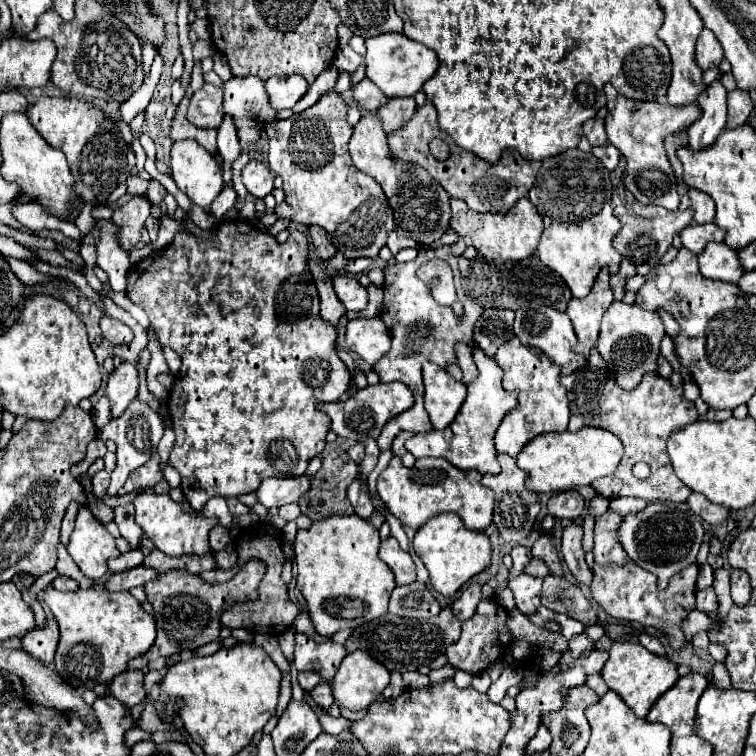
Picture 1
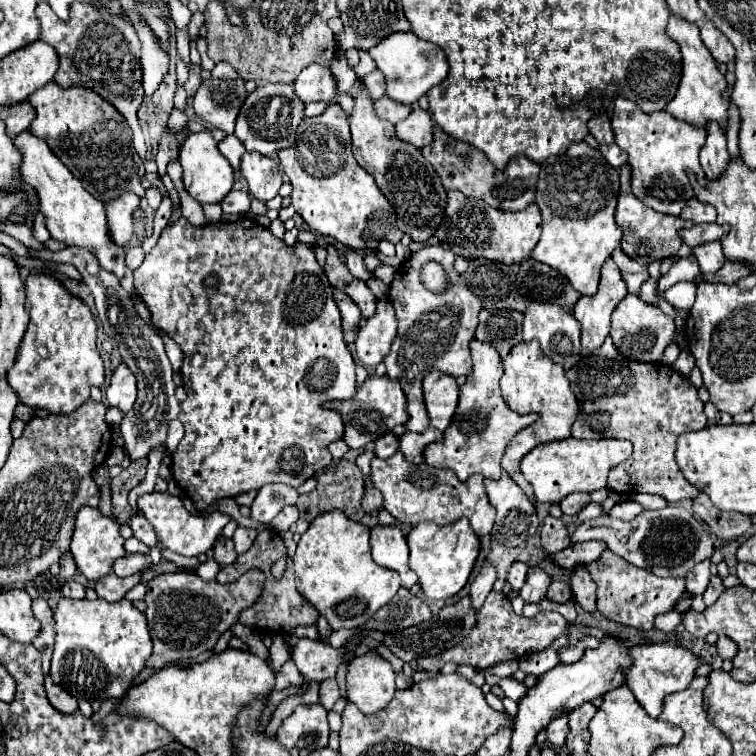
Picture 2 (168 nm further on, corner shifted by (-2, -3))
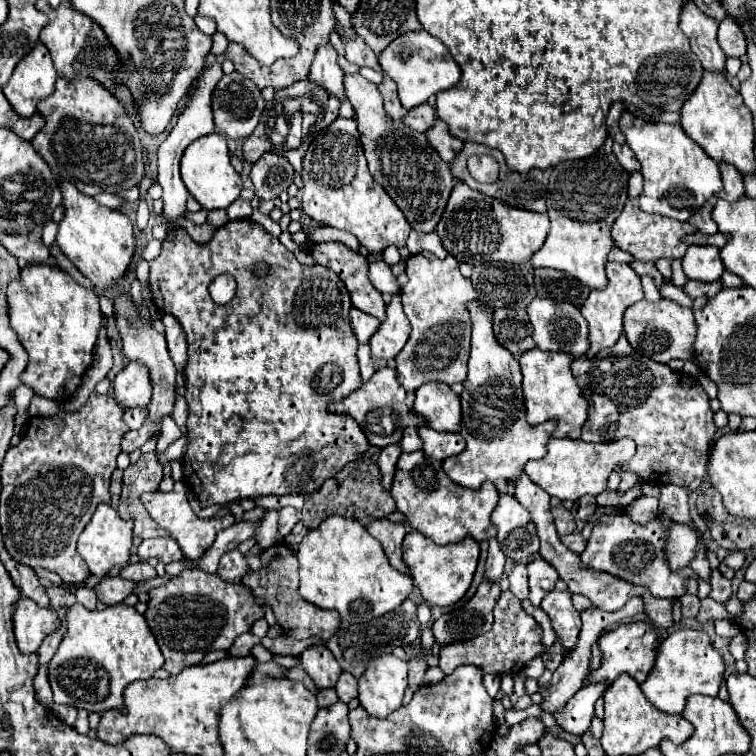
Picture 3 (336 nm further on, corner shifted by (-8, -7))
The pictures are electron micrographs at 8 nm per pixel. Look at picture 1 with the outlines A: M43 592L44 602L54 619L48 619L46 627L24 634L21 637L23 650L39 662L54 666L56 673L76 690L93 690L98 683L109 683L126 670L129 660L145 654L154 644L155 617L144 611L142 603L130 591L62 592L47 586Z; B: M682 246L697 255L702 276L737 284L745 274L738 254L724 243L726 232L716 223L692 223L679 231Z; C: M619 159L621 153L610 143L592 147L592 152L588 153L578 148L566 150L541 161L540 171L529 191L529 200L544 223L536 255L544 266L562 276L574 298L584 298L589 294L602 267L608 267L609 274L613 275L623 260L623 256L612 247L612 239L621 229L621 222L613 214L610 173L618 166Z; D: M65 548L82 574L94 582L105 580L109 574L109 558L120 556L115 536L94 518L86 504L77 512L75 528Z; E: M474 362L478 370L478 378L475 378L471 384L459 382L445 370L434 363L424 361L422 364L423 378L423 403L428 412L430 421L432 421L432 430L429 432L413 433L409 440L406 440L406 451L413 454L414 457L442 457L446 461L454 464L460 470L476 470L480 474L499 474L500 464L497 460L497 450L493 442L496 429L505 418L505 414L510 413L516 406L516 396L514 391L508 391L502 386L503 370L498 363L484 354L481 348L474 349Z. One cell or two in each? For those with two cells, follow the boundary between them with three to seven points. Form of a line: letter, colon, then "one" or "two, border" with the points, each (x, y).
A: two, border (54, 618), (58, 625), (58, 642), (54, 655), (54, 665)
B: two, border (723, 243), (710, 241), (697, 255)
C: two, border (592, 152), (600, 162), (610, 171)
D: one
E: two, border (467, 385), (465, 397), (454, 419), (441, 429), (433, 429)

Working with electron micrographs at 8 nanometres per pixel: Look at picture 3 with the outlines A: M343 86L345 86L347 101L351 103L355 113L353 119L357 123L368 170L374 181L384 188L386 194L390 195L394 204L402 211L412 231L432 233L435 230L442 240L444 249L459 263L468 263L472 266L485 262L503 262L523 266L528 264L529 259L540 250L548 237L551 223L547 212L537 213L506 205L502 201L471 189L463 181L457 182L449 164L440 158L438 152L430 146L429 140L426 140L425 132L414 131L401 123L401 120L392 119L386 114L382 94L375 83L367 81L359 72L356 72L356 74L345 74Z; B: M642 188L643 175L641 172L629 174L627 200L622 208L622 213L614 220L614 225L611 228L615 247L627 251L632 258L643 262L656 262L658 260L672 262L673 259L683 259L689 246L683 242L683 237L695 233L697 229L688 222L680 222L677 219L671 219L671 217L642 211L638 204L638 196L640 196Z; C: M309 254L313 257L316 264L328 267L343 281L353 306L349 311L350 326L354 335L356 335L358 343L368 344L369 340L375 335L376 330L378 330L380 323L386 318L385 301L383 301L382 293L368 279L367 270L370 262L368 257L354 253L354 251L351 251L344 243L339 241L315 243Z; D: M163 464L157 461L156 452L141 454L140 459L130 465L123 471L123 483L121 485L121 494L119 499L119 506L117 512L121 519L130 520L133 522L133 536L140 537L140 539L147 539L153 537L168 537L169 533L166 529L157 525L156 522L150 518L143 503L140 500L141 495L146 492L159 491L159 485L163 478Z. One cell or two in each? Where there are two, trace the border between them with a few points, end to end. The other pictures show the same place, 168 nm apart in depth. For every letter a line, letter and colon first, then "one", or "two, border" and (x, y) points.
A: two, border (456, 181), (445, 205), (435, 229)
B: one
C: two, border (353, 307), (355, 306), (381, 321)
D: one

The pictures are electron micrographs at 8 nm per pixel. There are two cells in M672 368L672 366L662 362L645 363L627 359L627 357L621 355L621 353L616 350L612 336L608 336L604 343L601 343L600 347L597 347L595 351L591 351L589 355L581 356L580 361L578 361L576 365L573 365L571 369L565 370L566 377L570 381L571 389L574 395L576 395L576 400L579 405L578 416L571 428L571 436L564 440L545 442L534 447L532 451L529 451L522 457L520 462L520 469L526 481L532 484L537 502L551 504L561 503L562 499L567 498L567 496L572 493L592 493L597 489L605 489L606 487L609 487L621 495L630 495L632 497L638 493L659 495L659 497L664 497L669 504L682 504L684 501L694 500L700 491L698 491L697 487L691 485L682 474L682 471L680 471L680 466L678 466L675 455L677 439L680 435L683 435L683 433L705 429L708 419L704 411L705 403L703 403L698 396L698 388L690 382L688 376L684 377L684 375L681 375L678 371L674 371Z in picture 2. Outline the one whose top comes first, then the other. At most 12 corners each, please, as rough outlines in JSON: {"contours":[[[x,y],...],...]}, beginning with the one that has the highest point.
{"contours":[[[608,336],[565,370],[571,437],[632,442],[607,487],[669,504],[700,493],[680,435],[707,427],[698,388]],[[570,436],[534,447],[520,469],[537,502],[605,489],[628,440]]]}

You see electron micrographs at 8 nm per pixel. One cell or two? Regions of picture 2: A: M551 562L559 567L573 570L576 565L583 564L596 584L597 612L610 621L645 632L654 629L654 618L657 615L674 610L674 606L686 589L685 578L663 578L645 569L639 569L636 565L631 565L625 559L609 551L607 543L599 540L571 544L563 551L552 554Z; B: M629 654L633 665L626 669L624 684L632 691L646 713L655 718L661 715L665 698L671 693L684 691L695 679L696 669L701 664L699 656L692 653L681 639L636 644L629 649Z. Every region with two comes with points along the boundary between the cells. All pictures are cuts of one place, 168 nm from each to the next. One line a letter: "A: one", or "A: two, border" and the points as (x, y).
A: two, border (607, 550), (595, 561), (588, 562), (584, 566)
B: one

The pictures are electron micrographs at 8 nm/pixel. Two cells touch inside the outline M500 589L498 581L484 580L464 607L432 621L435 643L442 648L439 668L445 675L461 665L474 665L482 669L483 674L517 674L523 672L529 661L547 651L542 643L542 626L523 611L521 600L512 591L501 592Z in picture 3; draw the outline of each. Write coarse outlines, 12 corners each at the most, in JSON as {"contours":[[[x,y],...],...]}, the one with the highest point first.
{"contours":[[[484,580],[474,597],[431,623],[441,648],[493,627],[497,582]],[[503,591],[488,633],[442,647],[439,668],[517,674],[542,656],[542,626]]]}

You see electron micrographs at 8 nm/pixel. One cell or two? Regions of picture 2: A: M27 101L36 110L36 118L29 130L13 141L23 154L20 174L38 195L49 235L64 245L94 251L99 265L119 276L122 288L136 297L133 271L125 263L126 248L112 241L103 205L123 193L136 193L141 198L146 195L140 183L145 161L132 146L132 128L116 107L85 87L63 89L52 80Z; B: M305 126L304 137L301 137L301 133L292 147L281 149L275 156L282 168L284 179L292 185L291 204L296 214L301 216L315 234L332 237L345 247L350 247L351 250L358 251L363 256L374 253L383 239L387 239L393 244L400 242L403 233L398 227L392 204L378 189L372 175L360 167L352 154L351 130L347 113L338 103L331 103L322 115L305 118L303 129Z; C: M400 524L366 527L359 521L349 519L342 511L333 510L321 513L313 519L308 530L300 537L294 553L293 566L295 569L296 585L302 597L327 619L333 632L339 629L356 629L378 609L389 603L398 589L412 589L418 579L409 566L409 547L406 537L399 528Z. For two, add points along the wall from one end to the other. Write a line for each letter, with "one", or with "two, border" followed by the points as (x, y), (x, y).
A: two, border (29, 129), (45, 142), (52, 153), (93, 196), (103, 201)
B: one
C: two, border (370, 528), (368, 540), (371, 558), (381, 566), (393, 570), (399, 576), (401, 585)

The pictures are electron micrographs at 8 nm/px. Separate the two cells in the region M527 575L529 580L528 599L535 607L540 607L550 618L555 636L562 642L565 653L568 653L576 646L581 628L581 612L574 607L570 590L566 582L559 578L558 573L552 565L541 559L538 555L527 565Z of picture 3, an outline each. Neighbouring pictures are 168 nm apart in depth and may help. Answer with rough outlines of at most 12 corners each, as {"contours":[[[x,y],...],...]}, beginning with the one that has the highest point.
{"contours":[[[538,555],[527,565],[528,599],[535,607],[559,580]],[[562,578],[540,602],[565,653],[576,646],[581,612]]]}

